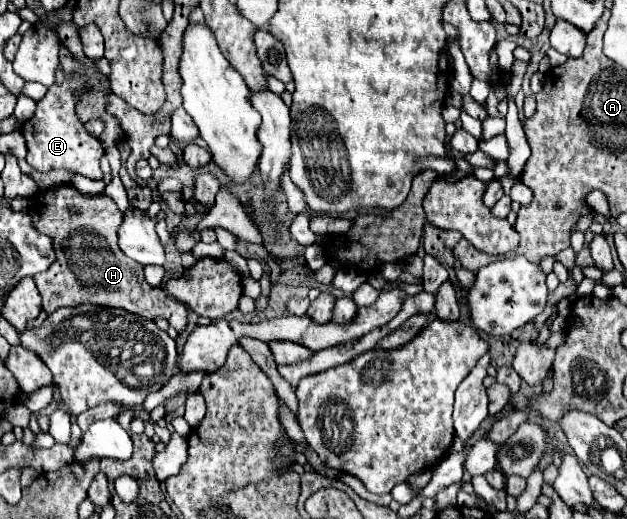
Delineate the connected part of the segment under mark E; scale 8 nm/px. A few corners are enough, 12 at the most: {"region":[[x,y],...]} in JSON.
{"region":[[77,73],[23,123],[27,163],[101,180],[99,139],[75,115]]}

